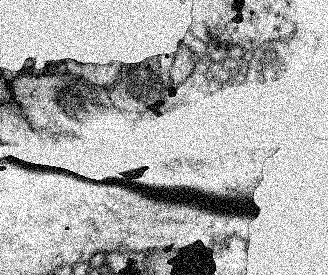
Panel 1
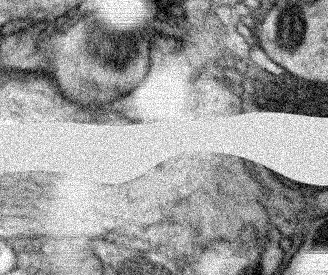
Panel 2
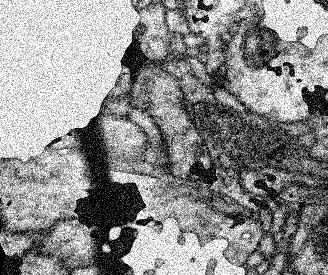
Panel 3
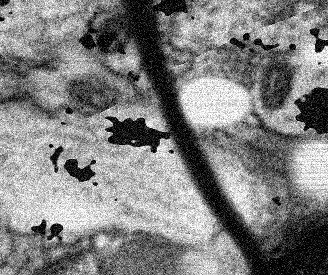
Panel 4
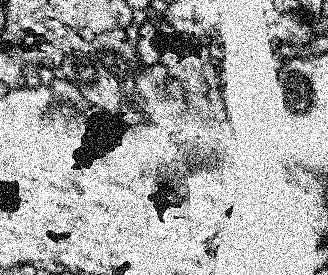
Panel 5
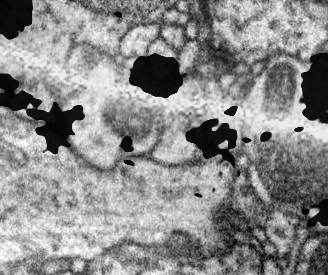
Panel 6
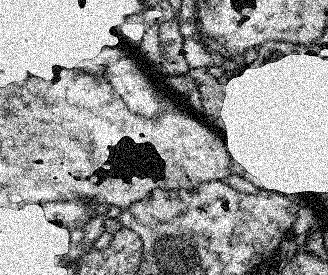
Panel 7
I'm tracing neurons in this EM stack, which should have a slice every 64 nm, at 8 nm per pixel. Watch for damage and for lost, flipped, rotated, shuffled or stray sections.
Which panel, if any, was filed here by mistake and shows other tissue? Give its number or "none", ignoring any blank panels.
none

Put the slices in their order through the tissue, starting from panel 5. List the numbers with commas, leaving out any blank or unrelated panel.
5, 4, 1, 2, 6, 7, 3

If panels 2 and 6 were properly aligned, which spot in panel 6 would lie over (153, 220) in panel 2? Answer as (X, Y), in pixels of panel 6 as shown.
(151, 240)

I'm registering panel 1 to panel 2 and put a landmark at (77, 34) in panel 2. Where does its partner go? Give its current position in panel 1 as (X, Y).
(54, 88)

